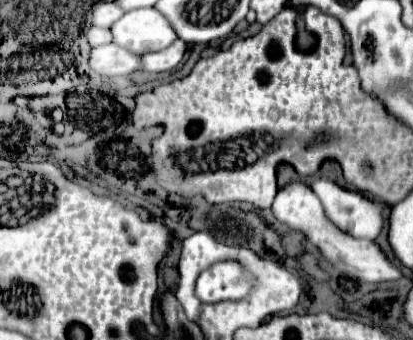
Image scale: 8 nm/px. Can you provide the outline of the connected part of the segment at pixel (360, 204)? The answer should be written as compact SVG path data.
M325 177L315 179L311 187L321 199L329 219L341 231L359 239L377 239L385 223L383 205L379 201L371 201L361 193L347 191Z

